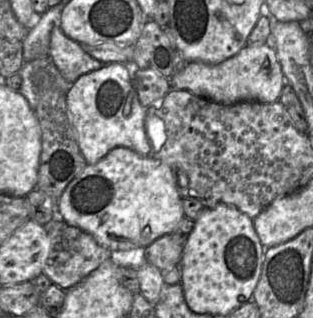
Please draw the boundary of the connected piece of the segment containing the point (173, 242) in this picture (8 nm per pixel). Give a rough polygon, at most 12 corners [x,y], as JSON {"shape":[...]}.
{"shape":[[166,234],[145,248],[161,272],[180,268],[184,243]]}

